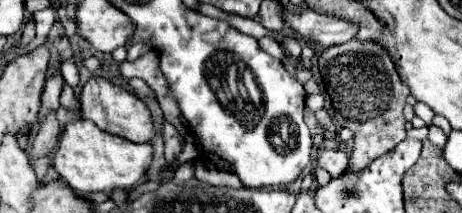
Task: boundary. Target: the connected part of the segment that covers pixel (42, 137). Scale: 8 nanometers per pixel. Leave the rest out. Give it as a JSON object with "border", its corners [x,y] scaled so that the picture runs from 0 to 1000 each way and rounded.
{"border":[[[108,531],[69,671],[69,709],[61,718],[65,765],[74,765],[78,746],[87,746],[95,728],[108,728],[126,671],[126,634],[130,634],[130,577],[121,568],[121,540]]]}

